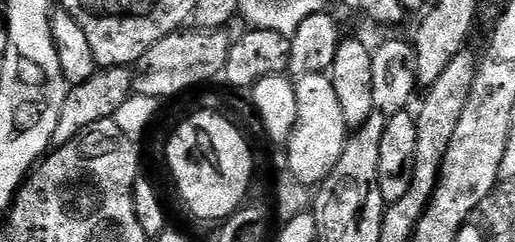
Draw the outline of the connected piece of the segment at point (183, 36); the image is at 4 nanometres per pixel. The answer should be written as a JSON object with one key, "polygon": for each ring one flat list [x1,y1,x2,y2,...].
{"polygon":[[181,29,172,35,162,37,162,41,154,41,154,45,150,45,150,49,146,49,146,53,142,53,142,57,134,65,132,73,132,89,135,94,164,101,164,99,172,99,175,95,190,90,191,87,200,87,203,83,210,82,211,79,219,80,223,76,226,57,230,57,230,49,234,42,233,36,228,36,229,32,224,29,218,31,188,30]]}

